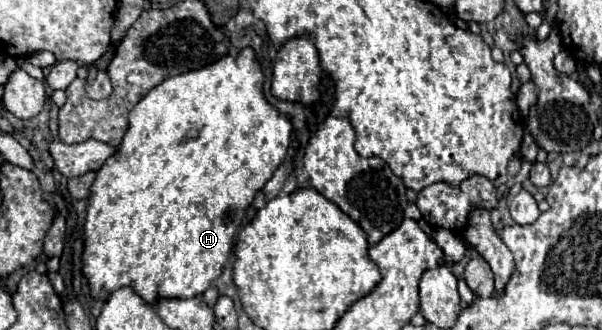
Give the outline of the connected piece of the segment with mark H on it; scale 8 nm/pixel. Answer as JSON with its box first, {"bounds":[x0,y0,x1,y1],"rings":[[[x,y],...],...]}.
{"bounds":[80,48,292,306],"rings":[[[244,48],[238,52],[238,56],[222,56],[218,62],[192,70],[174,78],[166,78],[162,84],[152,88],[148,96],[144,96],[130,112],[130,128],[114,156],[110,156],[102,168],[96,174],[96,180],[90,188],[90,198],[88,198],[88,210],[86,210],[86,224],[84,224],[84,252],[82,252],[82,268],[80,272],[88,280],[90,296],[94,300],[106,300],[114,290],[122,286],[130,286],[146,304],[156,306],[160,298],[194,298],[200,296],[204,290],[212,286],[212,282],[222,274],[224,262],[230,258],[234,238],[238,230],[242,228],[246,208],[252,204],[254,194],[270,180],[274,170],[280,166],[288,144],[290,144],[290,134],[292,134],[292,124],[288,118],[280,116],[276,108],[272,108],[262,94],[262,70],[254,58],[252,48]]]}

